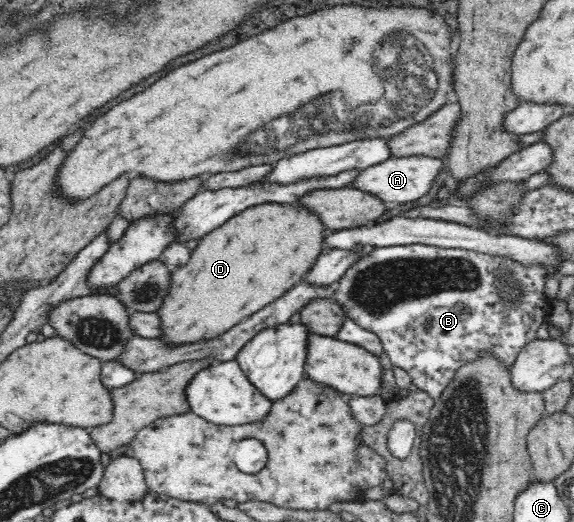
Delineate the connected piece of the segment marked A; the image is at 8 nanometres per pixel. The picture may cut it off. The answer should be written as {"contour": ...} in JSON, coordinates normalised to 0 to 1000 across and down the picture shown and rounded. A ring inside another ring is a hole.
{"contour":[[[742,299],[679,303],[627,328],[627,333],[610,352],[603,352],[603,358],[617,358],[617,362],[629,364],[634,370],[645,370],[667,389],[693,387],[704,391],[718,387],[739,375],[753,349],[761,347],[774,333],[770,310],[770,305]]]}

